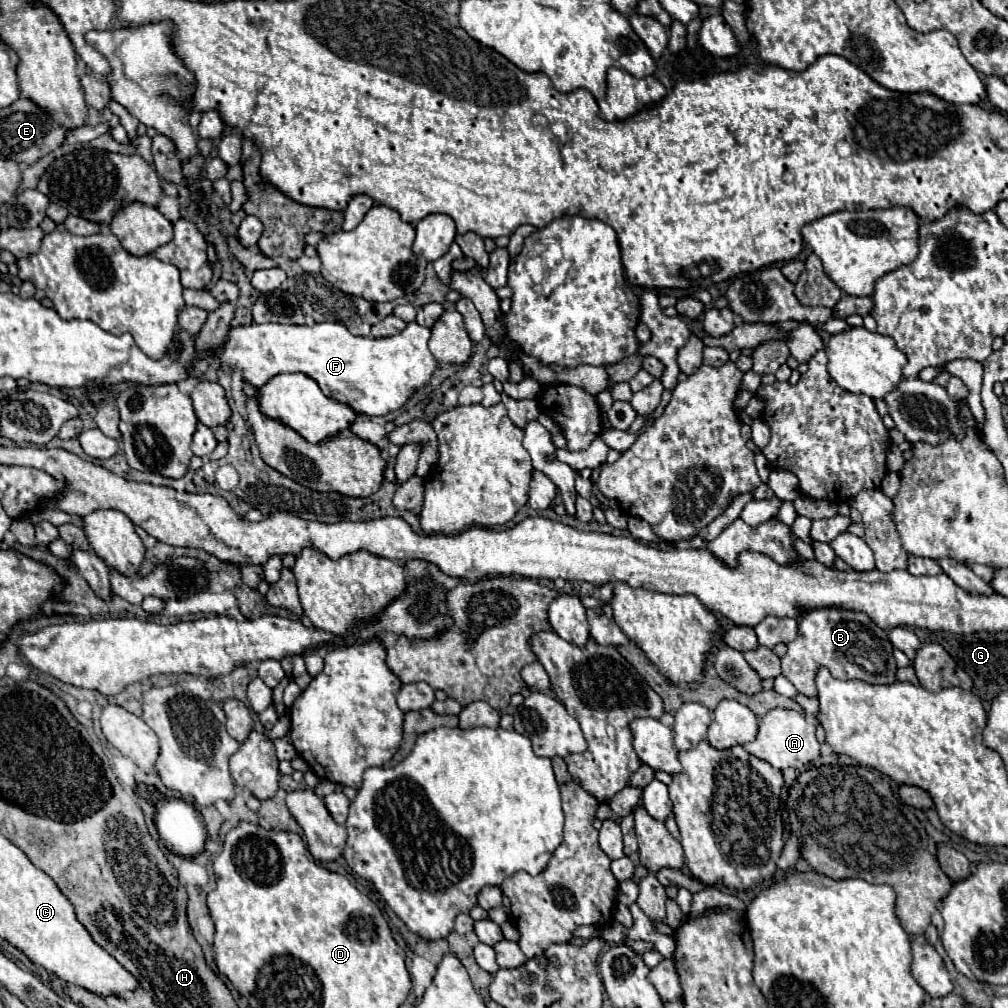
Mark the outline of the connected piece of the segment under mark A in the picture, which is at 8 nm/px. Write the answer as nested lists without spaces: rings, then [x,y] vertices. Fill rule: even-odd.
[[[775,708],[761,718],[757,738],[745,744],[743,748],[749,754],[769,762],[773,768],[779,768],[779,770],[789,766],[801,768],[819,756],[819,742],[815,738],[815,728],[817,728],[817,722],[799,712],[787,710],[787,708]]]

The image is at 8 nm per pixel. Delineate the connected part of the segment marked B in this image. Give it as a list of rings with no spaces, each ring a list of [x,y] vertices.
[[[809,608],[803,610],[797,618],[797,638],[787,642],[787,654],[781,658],[781,674],[805,696],[815,696],[815,672],[819,666],[827,666],[831,674],[839,680],[859,678],[871,684],[891,684],[895,682],[895,660],[893,646],[883,628],[879,628],[865,612],[845,610],[845,608]]]

